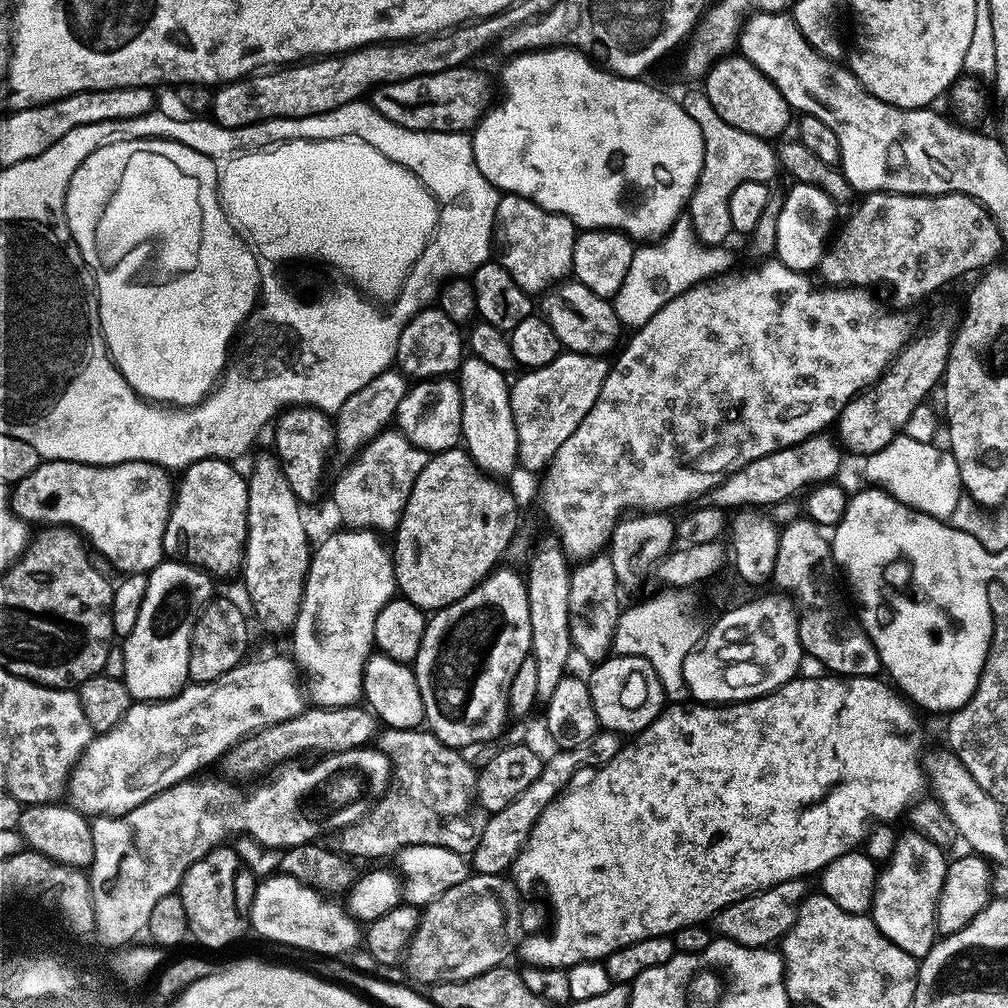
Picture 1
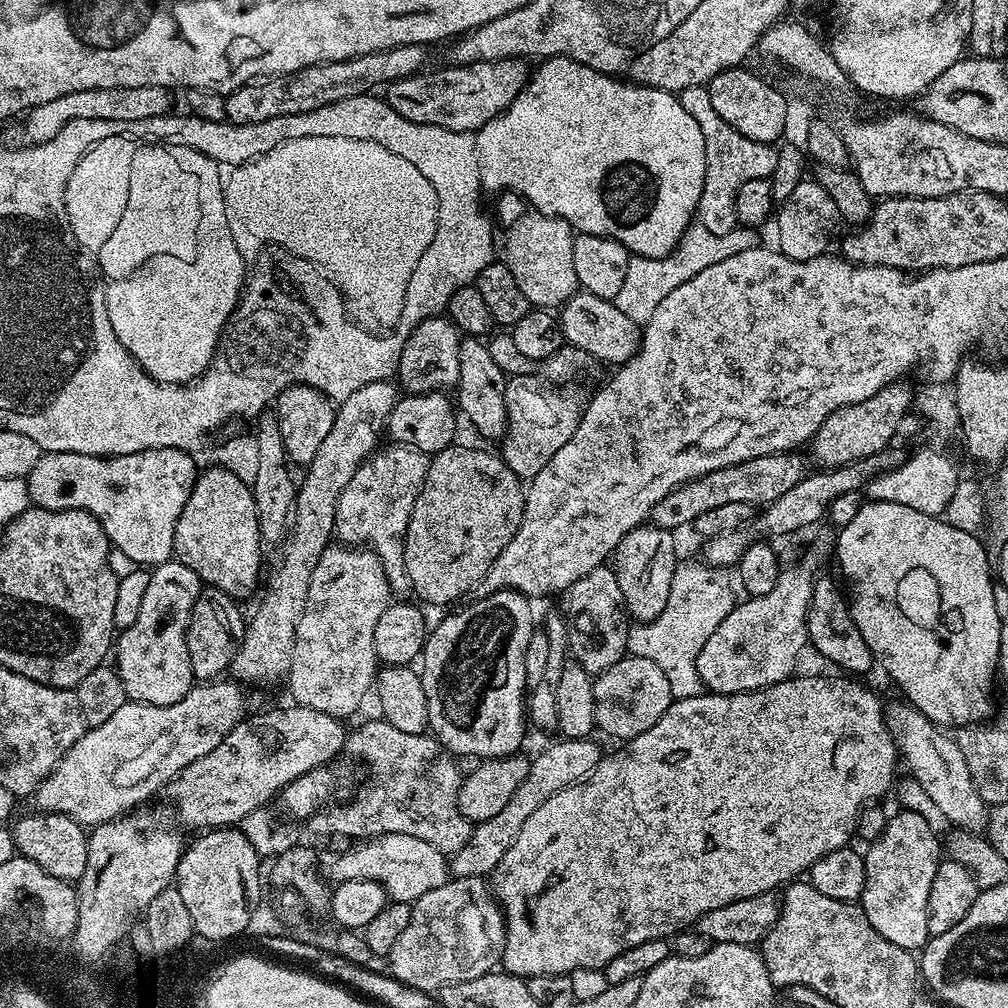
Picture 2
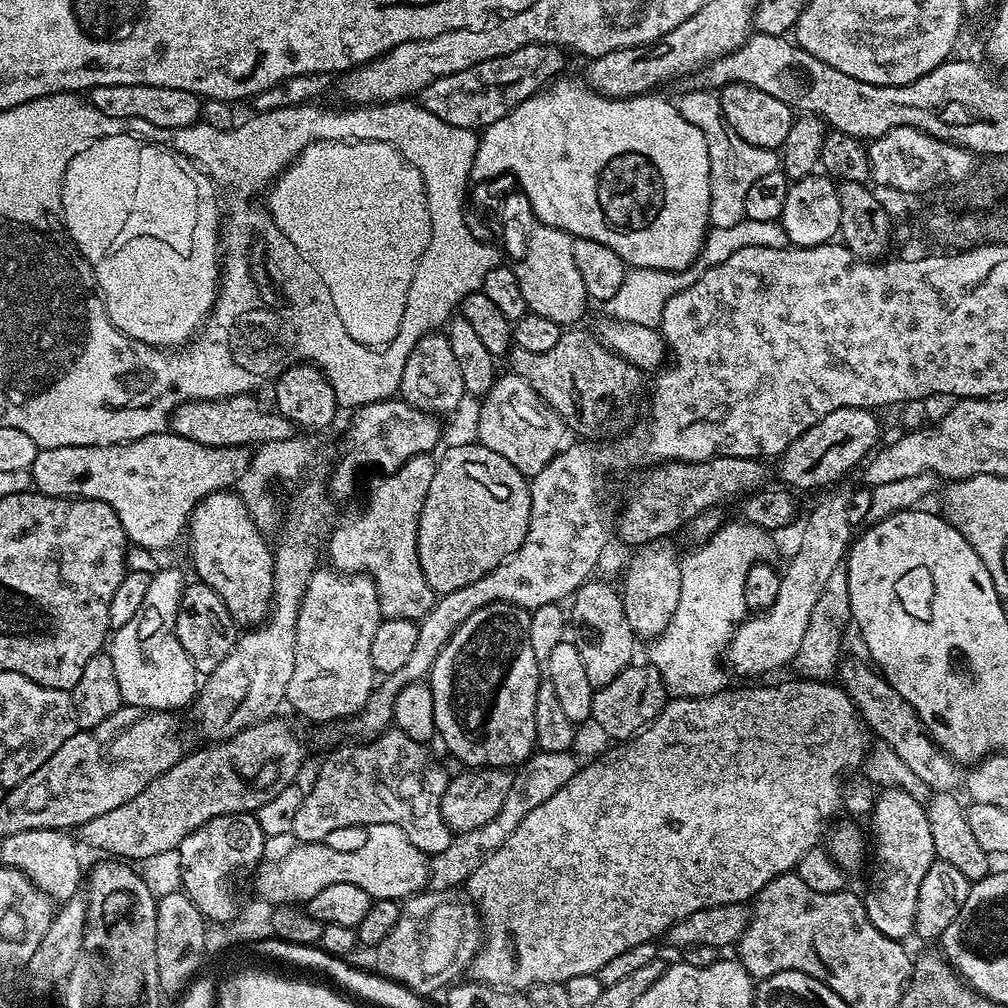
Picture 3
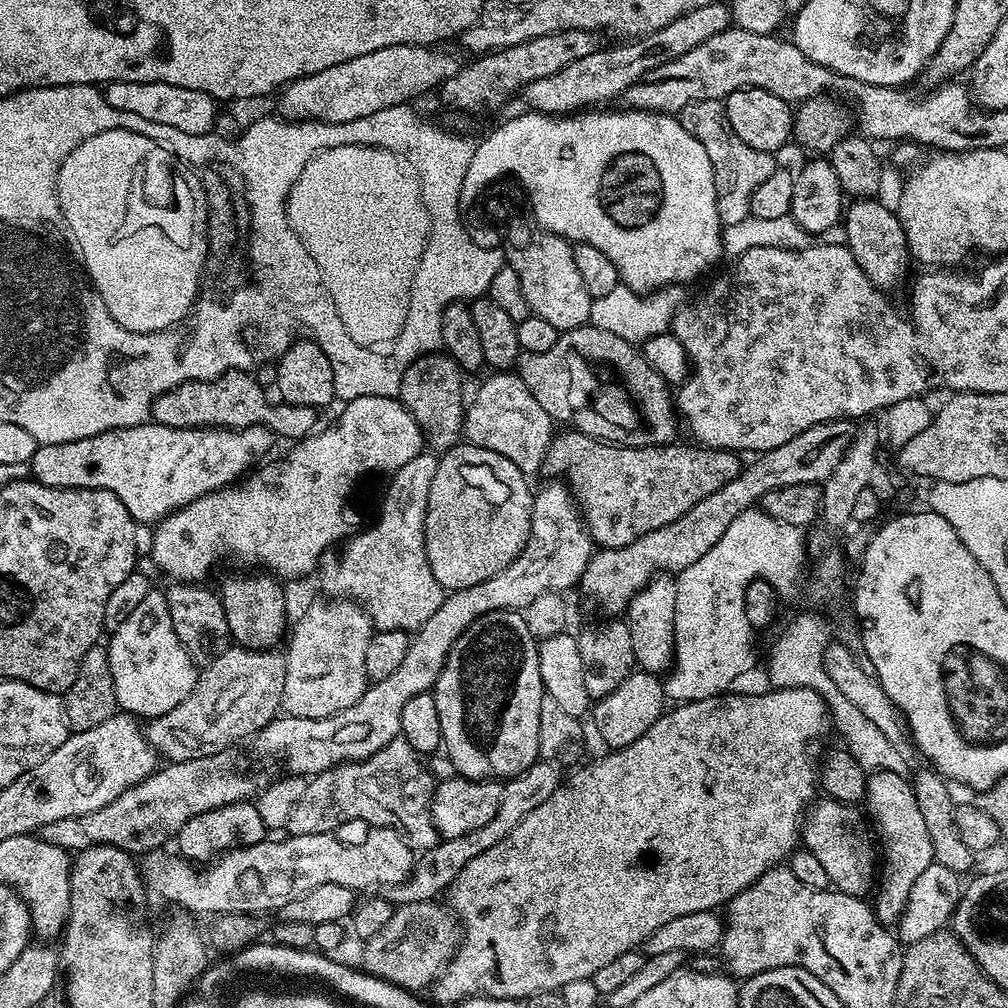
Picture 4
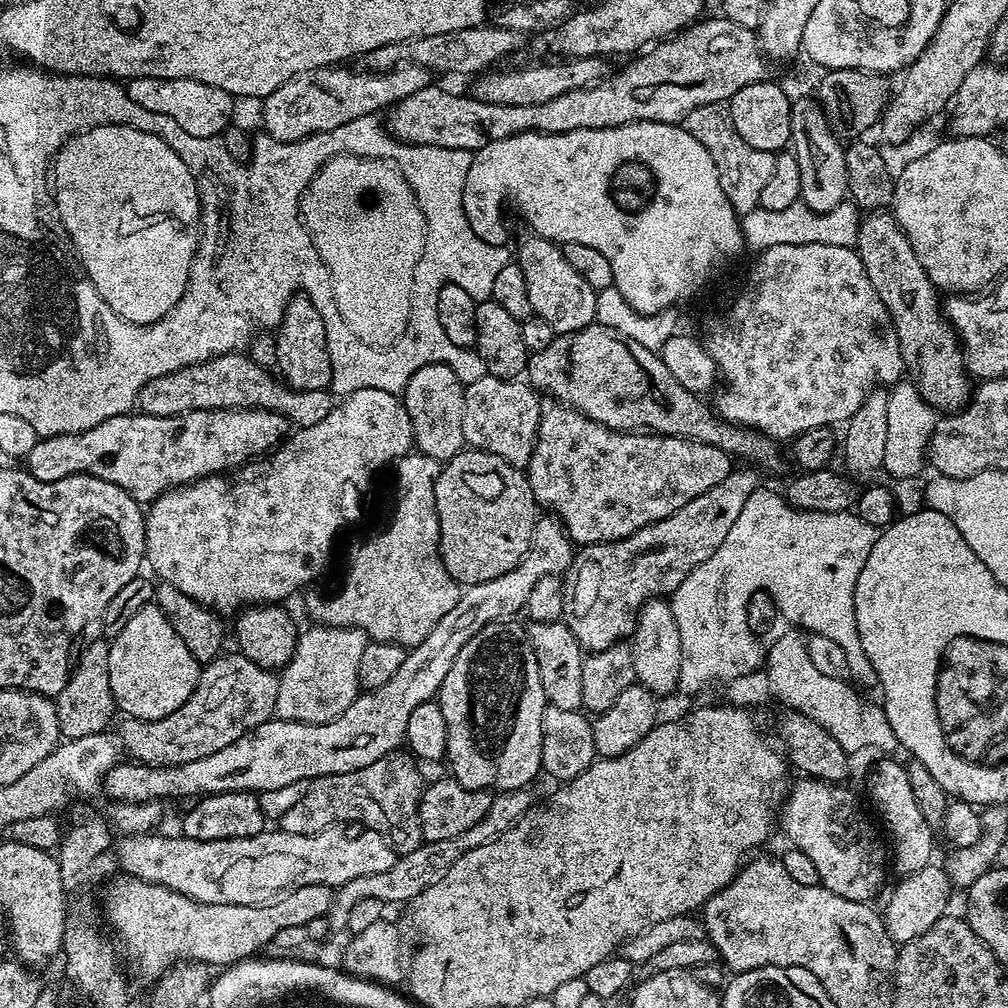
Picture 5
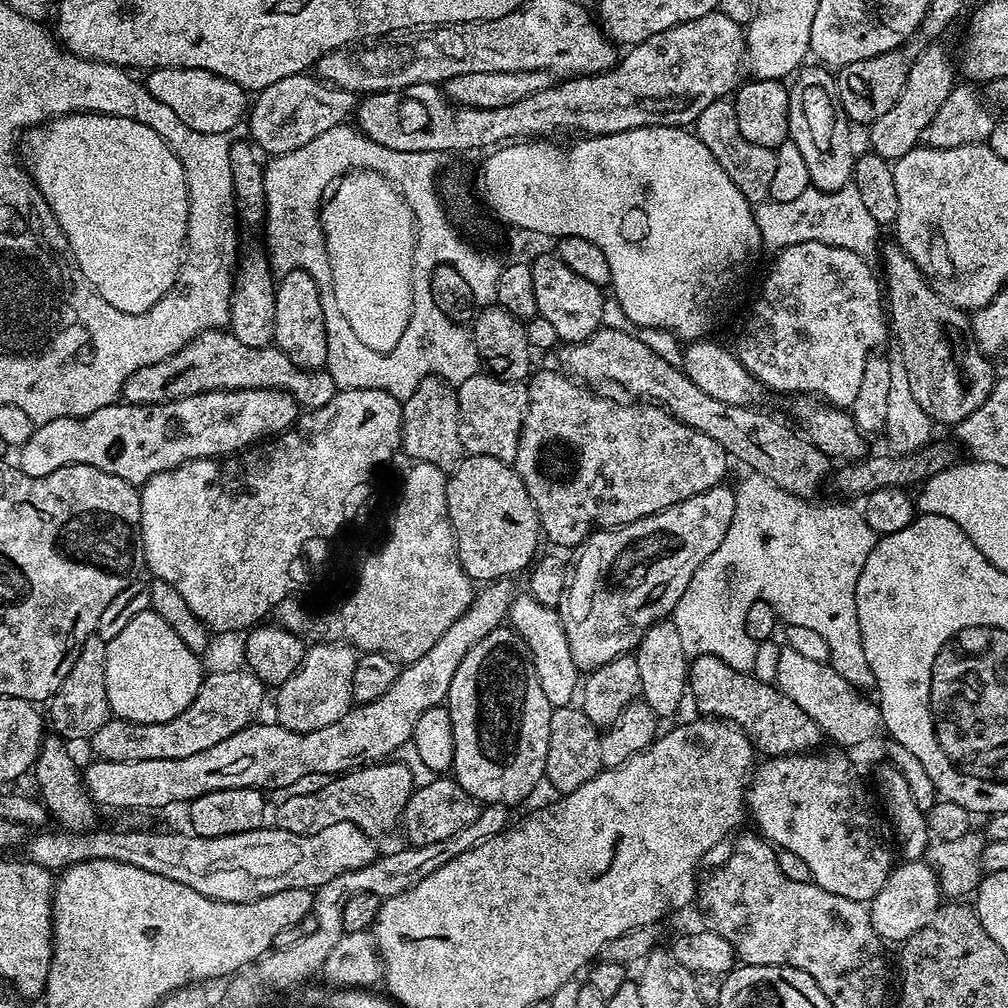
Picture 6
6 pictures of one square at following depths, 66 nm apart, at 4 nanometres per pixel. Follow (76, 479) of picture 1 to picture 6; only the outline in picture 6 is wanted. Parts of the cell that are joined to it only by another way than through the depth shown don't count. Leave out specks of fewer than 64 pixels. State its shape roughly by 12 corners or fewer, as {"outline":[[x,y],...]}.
{"outline":[[278,388],[117,402],[33,427],[18,467],[142,486],[287,432]]}

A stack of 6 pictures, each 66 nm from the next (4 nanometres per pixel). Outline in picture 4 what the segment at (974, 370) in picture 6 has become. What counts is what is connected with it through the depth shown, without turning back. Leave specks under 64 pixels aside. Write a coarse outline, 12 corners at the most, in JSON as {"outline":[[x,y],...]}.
{"outline":[[876,198],[843,213],[846,247],[876,288],[903,282],[899,215]]}

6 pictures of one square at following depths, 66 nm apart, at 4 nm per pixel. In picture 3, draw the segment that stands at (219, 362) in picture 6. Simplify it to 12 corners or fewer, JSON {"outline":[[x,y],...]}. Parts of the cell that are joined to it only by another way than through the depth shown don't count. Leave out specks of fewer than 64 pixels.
{"outline":[[255,395],[185,400],[171,431],[208,448],[290,439]]}

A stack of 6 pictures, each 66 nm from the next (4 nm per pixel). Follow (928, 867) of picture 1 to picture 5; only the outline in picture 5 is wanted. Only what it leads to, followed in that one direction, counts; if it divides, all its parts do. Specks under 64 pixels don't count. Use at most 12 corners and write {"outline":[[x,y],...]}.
{"outline":[[882,756],[868,776],[891,867],[906,877],[933,863],[907,767]]}

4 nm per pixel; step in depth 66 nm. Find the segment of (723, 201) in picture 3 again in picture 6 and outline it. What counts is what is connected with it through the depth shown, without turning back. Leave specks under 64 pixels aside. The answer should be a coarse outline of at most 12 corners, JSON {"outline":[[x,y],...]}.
{"outline":[[731,99],[694,131],[753,206],[768,200],[775,151],[738,130]]}

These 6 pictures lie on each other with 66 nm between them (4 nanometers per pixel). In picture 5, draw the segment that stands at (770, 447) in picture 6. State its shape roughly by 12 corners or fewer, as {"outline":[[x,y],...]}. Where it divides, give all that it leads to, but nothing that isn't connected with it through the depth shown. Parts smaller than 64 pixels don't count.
{"outline":[[593,322],[529,355],[526,380],[616,432],[777,441],[723,420],[653,349]]}

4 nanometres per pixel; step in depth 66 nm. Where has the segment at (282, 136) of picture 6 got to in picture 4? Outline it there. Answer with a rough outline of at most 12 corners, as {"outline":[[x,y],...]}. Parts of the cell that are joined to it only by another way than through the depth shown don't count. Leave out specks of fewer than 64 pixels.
{"outline":[[395,44],[284,85],[281,117],[354,122],[435,93],[462,66]]}

